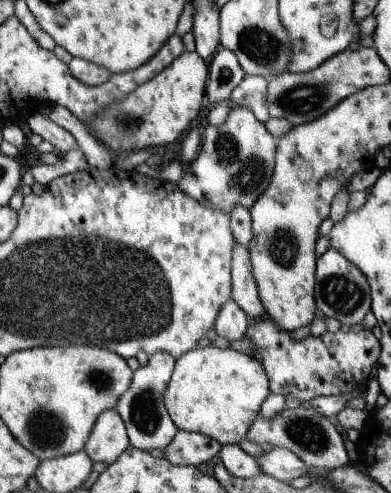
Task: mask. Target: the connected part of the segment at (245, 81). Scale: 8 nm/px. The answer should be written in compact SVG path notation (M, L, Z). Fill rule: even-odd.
M244 75L231 91L228 102L230 105L247 107L259 122L264 123L270 117L266 105L266 83L262 76Z

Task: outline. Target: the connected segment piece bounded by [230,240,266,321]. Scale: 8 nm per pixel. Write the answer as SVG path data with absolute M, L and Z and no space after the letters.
M235 240L230 265L230 298L243 310L249 320L265 319L264 308L251 274L248 250Z

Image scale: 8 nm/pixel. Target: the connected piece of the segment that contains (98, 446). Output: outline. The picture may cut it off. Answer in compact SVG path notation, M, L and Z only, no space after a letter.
M113 408L98 414L82 449L93 463L110 465L129 446L126 428Z

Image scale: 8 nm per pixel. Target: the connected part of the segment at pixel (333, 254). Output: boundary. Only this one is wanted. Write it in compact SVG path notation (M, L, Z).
M329 247L316 258L314 275L313 296L316 310L323 317L338 320L343 329L359 324L370 310L370 288L361 271L342 254L339 254L338 250Z

